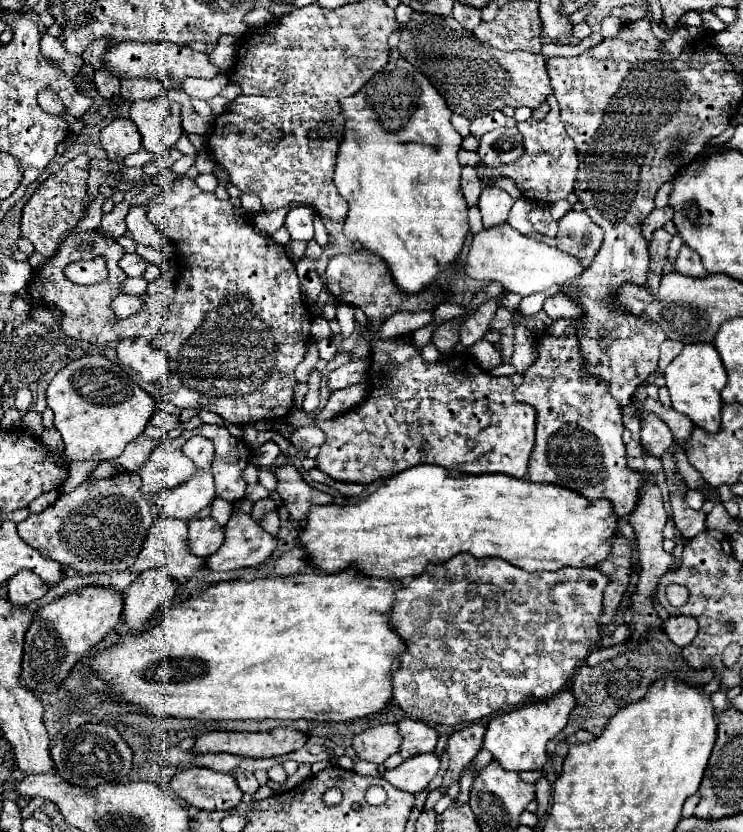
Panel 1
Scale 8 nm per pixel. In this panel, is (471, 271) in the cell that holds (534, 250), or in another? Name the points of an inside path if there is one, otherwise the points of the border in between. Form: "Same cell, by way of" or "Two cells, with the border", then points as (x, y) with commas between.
Same cell, by way of (504, 263)

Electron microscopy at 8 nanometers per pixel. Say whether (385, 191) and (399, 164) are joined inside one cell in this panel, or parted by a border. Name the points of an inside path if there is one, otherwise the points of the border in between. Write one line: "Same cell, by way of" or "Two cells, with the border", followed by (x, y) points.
Same cell, by way of (387, 177)

